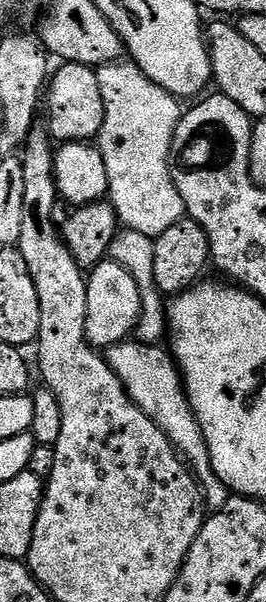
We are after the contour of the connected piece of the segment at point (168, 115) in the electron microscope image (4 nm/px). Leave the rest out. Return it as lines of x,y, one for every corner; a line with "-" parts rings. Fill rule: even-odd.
133,62
122,63
103,64
97,69
100,94
104,94
104,126
96,146
104,158
104,170
108,174
109,203
114,205
119,225
125,229
119,231
112,242
109,259
130,272
144,291
141,291
141,312
134,338
120,340
105,349
104,355
132,403
160,426
168,442
172,442
178,455
190,465
204,493
207,509
217,510
227,504
232,493
220,478
216,478
216,470
212,470
208,442
204,442
204,434
186,397
186,385
182,383
182,373
173,355
154,345
168,332
165,299
156,297
154,312
150,312
150,296
146,291
156,284
151,238
164,234
164,230
172,230
172,226
183,220
188,212
187,197
178,193
174,176
170,173
176,126
184,112
178,109
179,97
156,86
156,82
146,77
-
126,228
130,232
126,232

